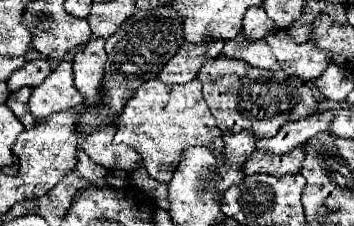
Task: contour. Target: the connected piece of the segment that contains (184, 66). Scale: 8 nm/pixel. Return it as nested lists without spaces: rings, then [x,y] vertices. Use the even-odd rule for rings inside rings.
[[[184,43],[178,49],[178,53],[164,65],[158,79],[168,85],[192,81],[192,79],[196,79],[202,63],[206,63],[206,59],[200,57],[200,45]]]

